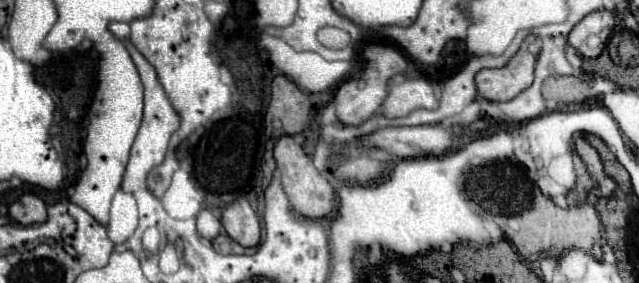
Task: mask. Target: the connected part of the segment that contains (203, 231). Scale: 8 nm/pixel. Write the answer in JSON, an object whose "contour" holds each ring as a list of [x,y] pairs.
{"contour":[[[208,209],[200,211],[200,215],[198,215],[198,219],[196,219],[196,227],[198,227],[198,235],[204,237],[204,239],[210,239],[210,241],[212,241],[212,239],[220,233],[220,229],[222,229],[220,219],[216,219]]]}

